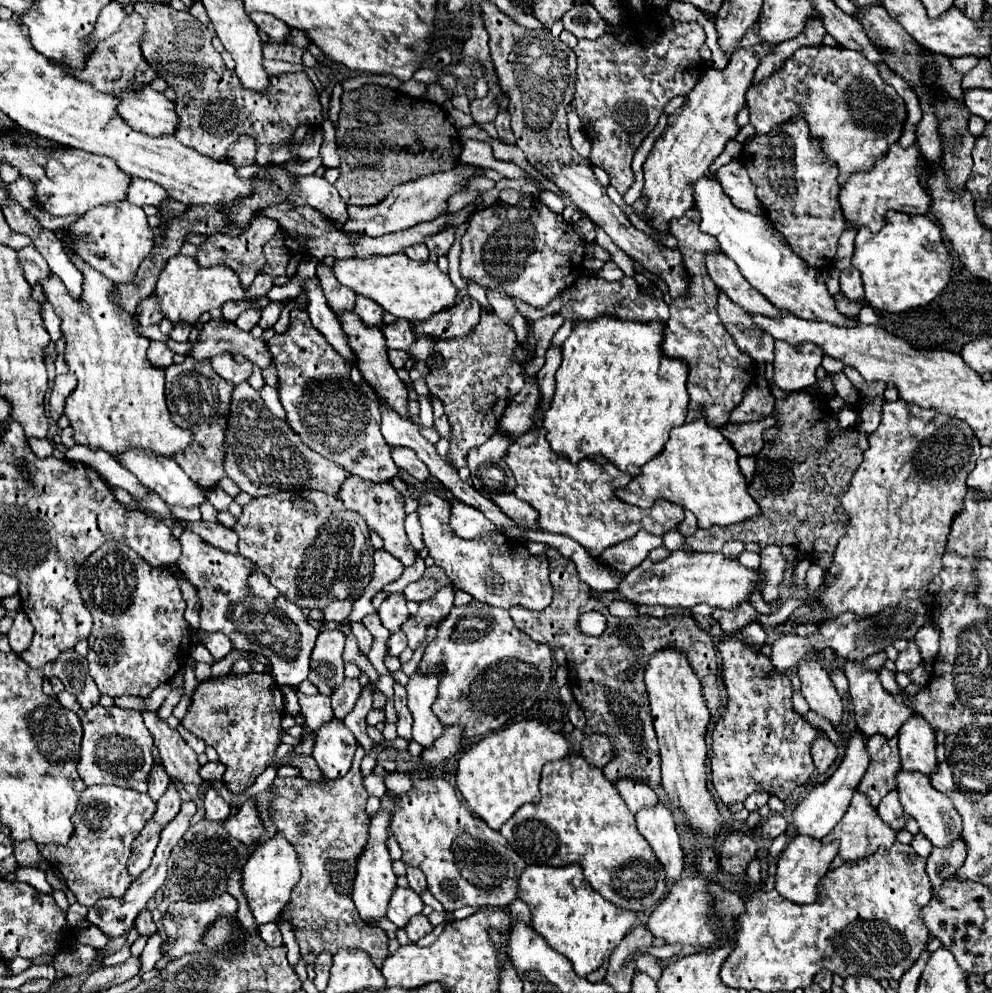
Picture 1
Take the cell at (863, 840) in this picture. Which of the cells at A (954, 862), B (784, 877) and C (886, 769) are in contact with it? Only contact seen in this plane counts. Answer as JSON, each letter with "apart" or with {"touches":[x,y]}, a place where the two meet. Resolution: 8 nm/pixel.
{"A":"apart","B":{"touches":[832,841]},"C":{"touches":[867,797]}}

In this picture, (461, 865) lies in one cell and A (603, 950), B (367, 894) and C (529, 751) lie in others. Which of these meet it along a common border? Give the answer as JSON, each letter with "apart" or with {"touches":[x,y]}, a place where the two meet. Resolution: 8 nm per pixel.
{"A":{"touches":[518,881]},"B":{"touches":[392,813]},"C":{"touches":[474,813]}}

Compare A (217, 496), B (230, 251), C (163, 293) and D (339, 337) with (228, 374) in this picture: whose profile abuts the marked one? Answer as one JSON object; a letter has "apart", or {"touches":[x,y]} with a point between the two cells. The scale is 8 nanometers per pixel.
{"A":"apart","B":"apart","C":"apart","D":"apart"}

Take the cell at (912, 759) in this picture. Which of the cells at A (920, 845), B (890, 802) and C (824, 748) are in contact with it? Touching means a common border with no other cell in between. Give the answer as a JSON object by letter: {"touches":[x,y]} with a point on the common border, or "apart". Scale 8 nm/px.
{"A":"apart","B":"apart","C":"apart"}

